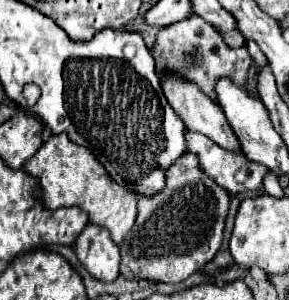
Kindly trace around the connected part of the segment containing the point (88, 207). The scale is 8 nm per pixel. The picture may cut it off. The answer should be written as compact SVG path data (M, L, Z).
M66 134L48 136L42 148L24 164L24 172L40 184L40 198L44 208L58 210L66 206L78 206L88 214L88 222L102 226L110 232L114 244L122 244L124 236L130 232L136 220L136 196L128 190L120 188L114 180L108 180L104 166L88 152L88 148L80 148L72 144Z

